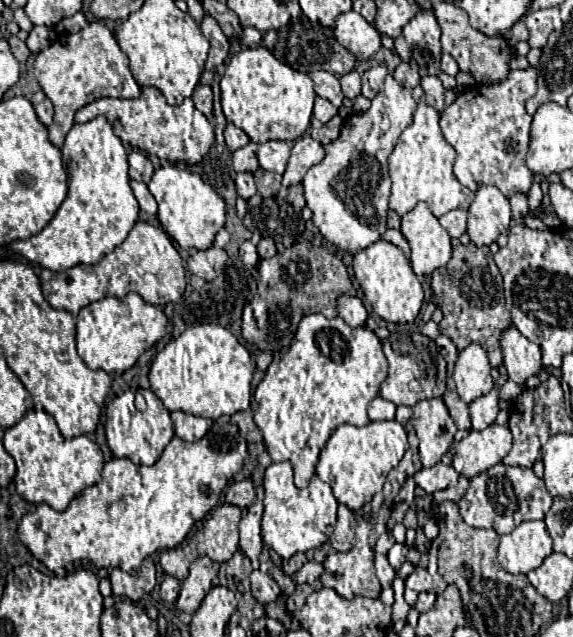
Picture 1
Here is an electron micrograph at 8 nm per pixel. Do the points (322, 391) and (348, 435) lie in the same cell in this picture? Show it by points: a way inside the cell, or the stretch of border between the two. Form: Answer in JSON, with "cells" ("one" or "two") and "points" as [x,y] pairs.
{"cells":"two","points":[[316,475],[316,467],[321,450],[329,441],[331,434],[343,424],[363,427],[370,424],[370,421]]}

